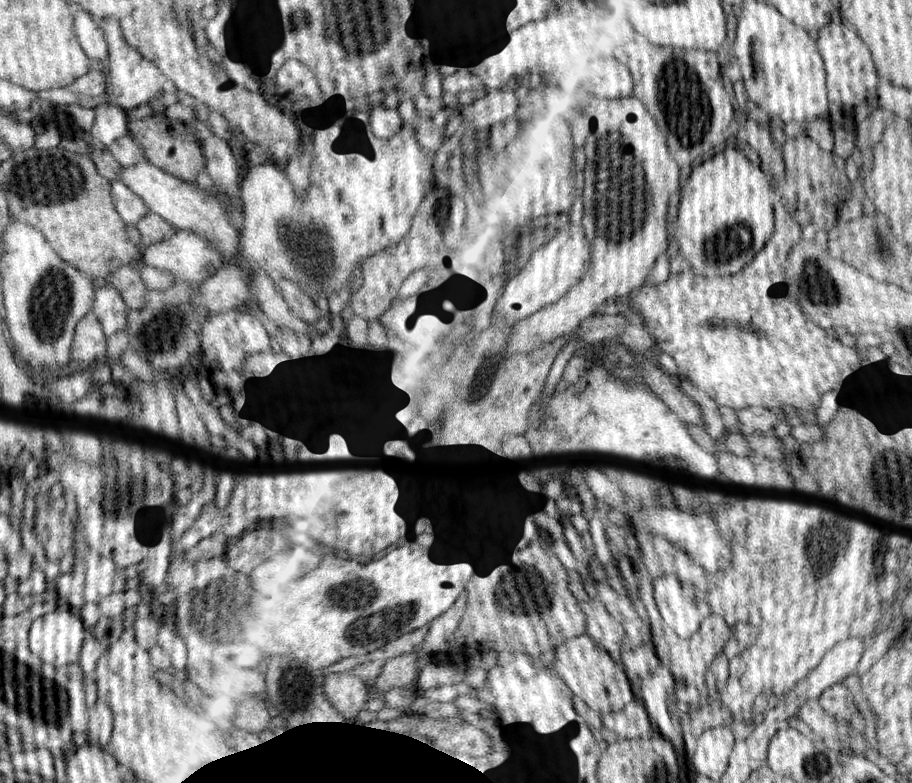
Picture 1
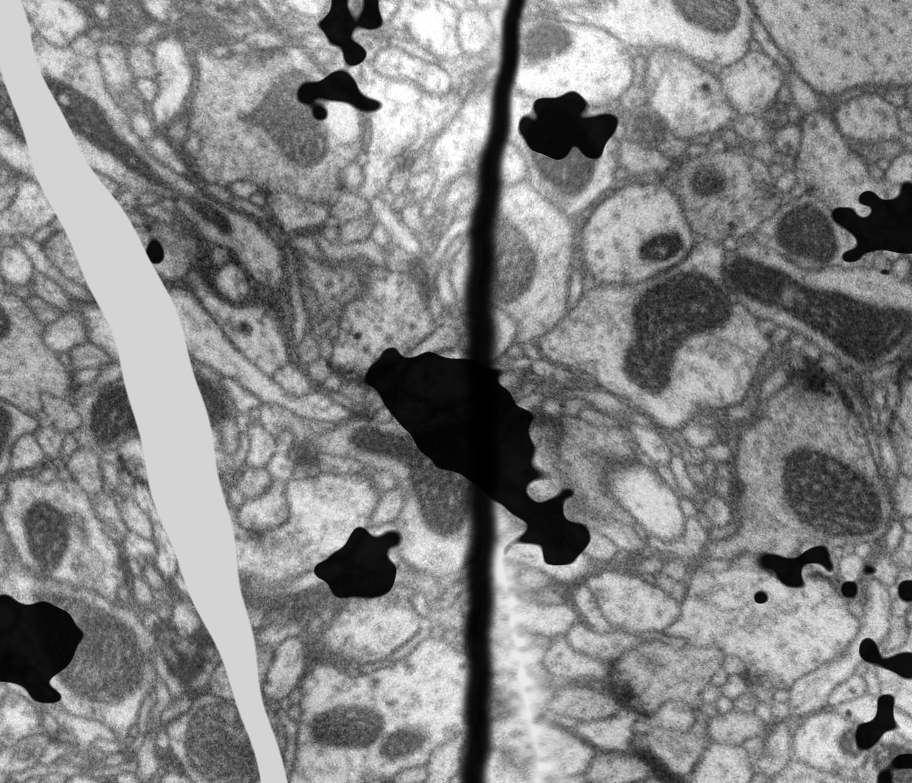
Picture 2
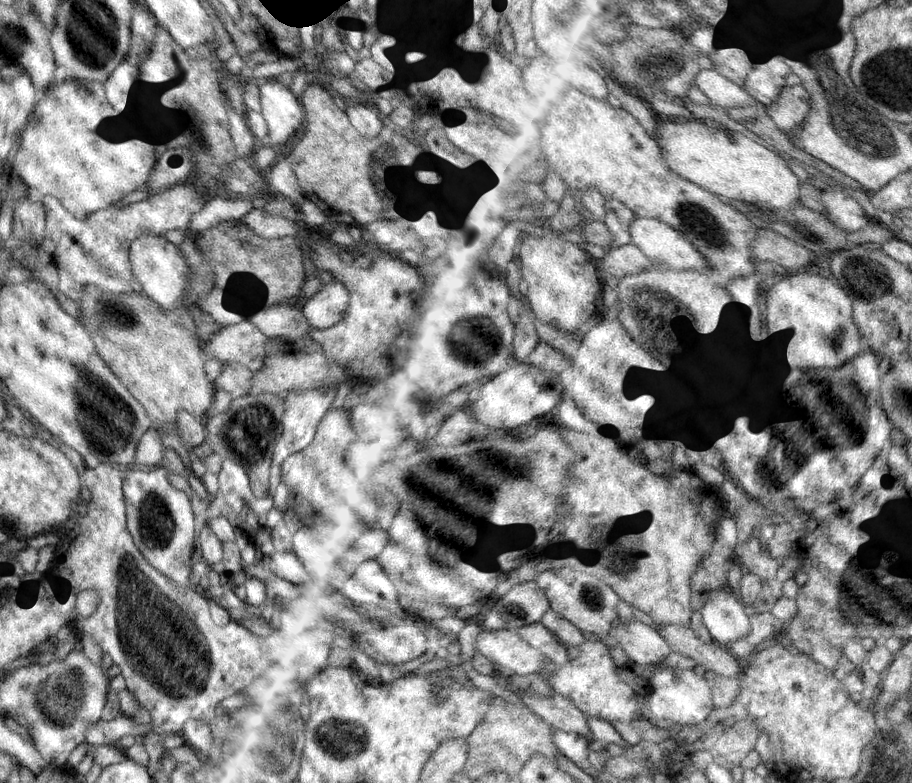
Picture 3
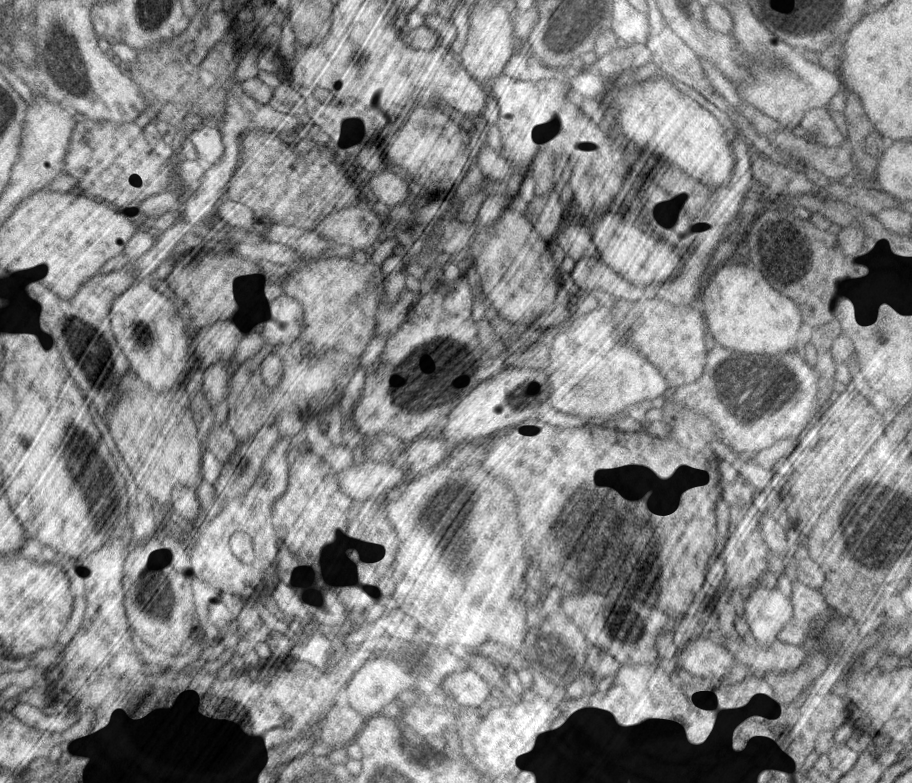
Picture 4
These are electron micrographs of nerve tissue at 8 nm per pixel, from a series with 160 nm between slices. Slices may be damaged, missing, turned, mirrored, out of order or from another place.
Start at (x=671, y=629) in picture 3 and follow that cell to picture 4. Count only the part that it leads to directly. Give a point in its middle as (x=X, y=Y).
(x=779, y=657)

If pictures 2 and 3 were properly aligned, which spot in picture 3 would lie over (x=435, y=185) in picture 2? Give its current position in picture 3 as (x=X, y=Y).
(x=511, y=211)

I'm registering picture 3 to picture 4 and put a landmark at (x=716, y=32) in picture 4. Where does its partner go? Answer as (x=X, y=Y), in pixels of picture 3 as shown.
(x=805, y=106)

